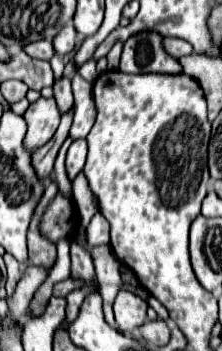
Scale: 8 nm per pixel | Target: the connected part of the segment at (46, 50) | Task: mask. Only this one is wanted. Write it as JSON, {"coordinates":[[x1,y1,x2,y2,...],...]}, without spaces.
{"coordinates":[[45,39,43,41,33,41,33,43,25,45,23,51,29,57,33,57,33,59,45,59,45,61,49,61,55,55,55,51,51,49,51,41,45,41]]}

